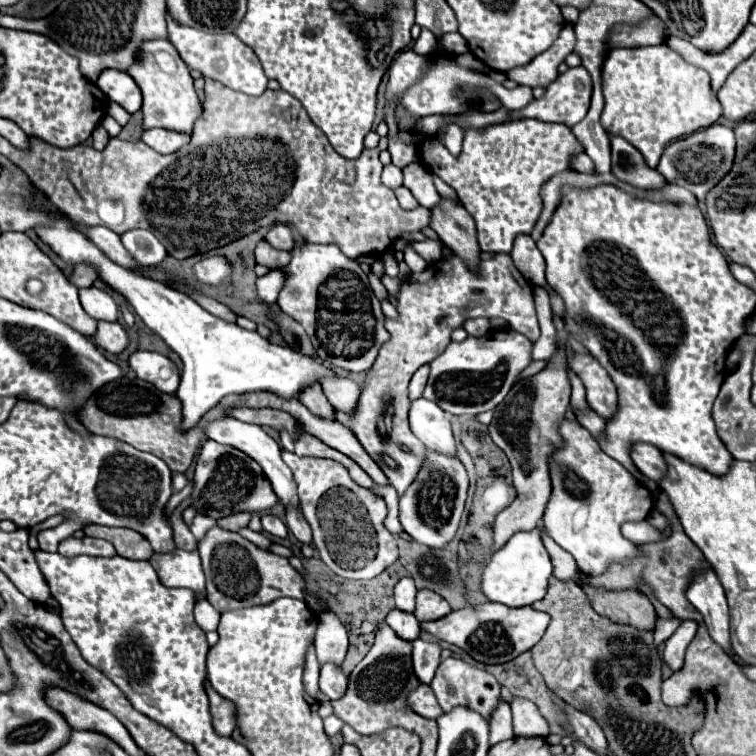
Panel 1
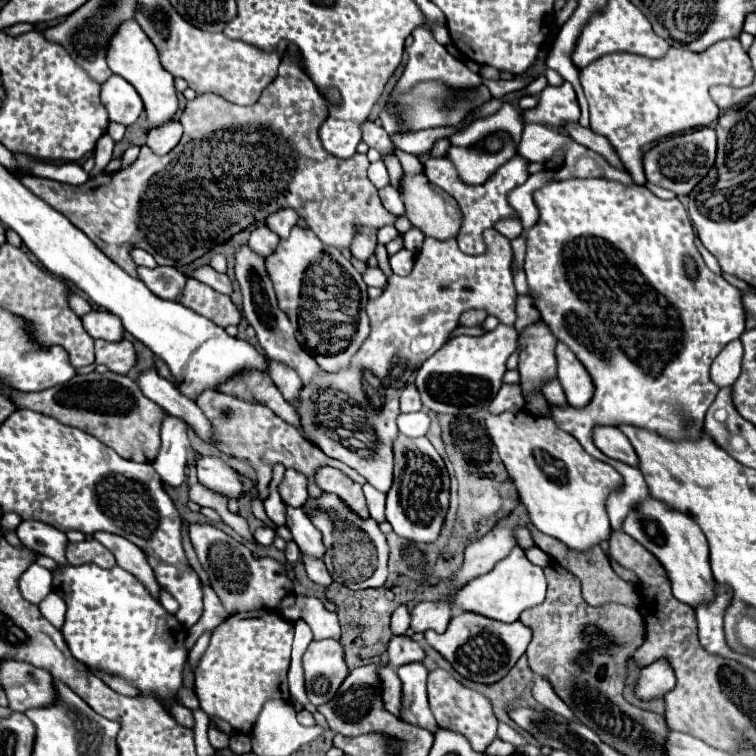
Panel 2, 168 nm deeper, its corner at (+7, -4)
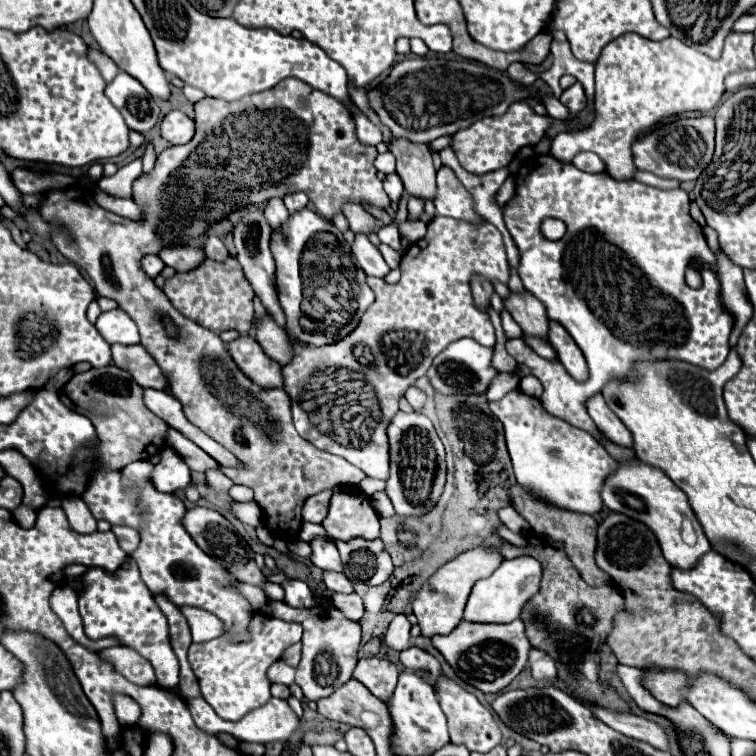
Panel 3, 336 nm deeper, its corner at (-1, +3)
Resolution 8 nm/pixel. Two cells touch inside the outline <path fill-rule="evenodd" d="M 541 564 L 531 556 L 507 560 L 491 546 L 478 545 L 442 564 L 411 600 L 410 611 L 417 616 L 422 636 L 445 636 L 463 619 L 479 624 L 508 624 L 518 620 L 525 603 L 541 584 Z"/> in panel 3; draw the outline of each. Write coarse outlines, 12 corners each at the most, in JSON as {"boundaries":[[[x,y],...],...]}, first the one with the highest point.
{"boundaries":[[[478,545],[442,564],[411,600],[422,636],[464,619],[477,580],[503,562]],[[531,556],[504,559],[475,582],[470,623],[518,620],[541,584]]]}

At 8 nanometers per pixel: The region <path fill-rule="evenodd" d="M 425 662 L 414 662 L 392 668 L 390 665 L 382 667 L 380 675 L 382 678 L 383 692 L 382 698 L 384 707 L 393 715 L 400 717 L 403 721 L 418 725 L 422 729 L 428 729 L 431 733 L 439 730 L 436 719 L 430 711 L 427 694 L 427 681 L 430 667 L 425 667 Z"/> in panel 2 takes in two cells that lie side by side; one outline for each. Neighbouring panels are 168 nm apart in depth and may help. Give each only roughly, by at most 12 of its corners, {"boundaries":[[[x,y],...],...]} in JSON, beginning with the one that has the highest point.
{"boundaries":[[[430,667],[396,668],[403,690],[401,719],[436,733],[428,703]],[[396,668],[380,670],[384,707],[400,717],[402,682]]]}

